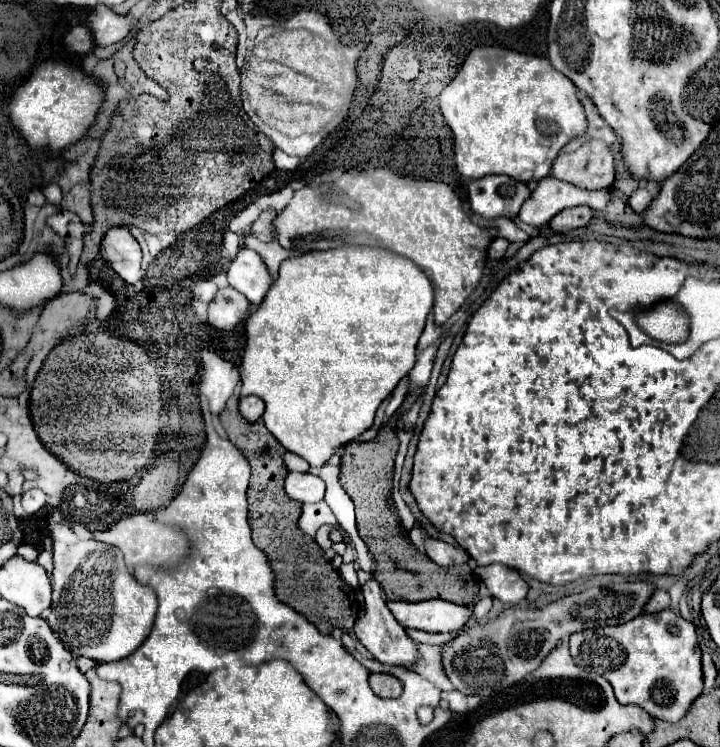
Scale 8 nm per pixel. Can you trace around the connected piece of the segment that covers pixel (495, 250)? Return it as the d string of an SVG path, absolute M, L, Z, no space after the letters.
M496 238L496 240L490 244L490 248L488 248L488 258L492 258L492 260L504 258L508 246L510 246L510 242L508 242L506 238Z

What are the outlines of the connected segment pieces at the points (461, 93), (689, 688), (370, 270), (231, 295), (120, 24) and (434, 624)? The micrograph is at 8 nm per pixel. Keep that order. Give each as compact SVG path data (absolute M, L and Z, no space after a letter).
M476 46L464 60L464 64L460 66L456 78L442 90L440 94L440 110L448 122L448 126L452 128L452 134L454 134L454 158L456 158L456 168L462 176L466 178L482 178L482 176L488 176L488 174L506 174L506 176L512 176L520 182L538 182L542 178L546 178L550 174L550 168L552 168L552 162L554 158L558 156L560 148L564 144L570 142L570 138L574 136L580 136L584 134L586 130L586 116L584 116L584 110L576 98L576 86L558 70L552 68L550 60L548 58L538 58L538 56L530 56L530 54L520 54L516 50L508 50L508 48L500 48L500 46Z
M662 610L660 614L640 614L634 620L618 626L604 626L594 630L582 630L570 636L570 654L574 662L584 668L604 676L616 694L620 704L636 704L644 708L652 718L664 722L678 722L690 708L692 700L702 692L702 662L696 626L672 610Z
M340 246L334 250L320 250L320 252L308 252L302 256L294 256L282 262L280 266L280 276L274 280L272 288L268 290L264 302L260 308L248 318L246 322L246 350L240 366L240 376L242 376L242 394L256 394L264 400L266 412L262 414L262 420L270 434L282 442L286 450L296 452L302 456L310 466L322 466L336 448L344 446L350 440L356 440L364 430L372 426L374 414L380 406L380 402L396 388L396 384L412 370L414 366L414 350L418 344L418 338L424 330L426 316L432 308L434 292L432 284L426 278L426 274L412 264L412 260L396 256L388 250L382 248L368 248L368 246Z
M234 288L218 290L216 298L208 306L208 323L218 330L232 332L236 324L246 316L250 302Z
M96 6L92 12L84 18L94 34L94 40L98 46L108 46L114 42L120 42L130 34L132 16L130 14L116 14L114 10L106 6Z
M482 598L476 604L462 606L448 600L422 602L390 602L390 610L402 628L416 628L432 634L466 632L470 620L482 620L492 608L492 598Z

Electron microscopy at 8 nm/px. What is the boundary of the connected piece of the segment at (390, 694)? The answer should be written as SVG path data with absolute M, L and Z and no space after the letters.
M370 674L370 688L380 698L398 698L402 694L402 682L392 674Z

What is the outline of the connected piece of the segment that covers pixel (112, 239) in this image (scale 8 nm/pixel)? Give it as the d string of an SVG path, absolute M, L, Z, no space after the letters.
M114 226L104 234L100 242L100 254L128 284L142 280L142 252L136 238L126 226Z

